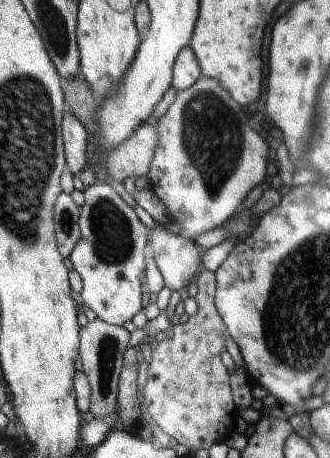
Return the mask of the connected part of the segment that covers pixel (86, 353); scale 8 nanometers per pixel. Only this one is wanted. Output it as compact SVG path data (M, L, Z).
M98 318L88 322L80 333L80 361L91 383L92 403L88 412L91 418L110 417L117 411L119 375L129 341L130 334L124 326L110 325Z

